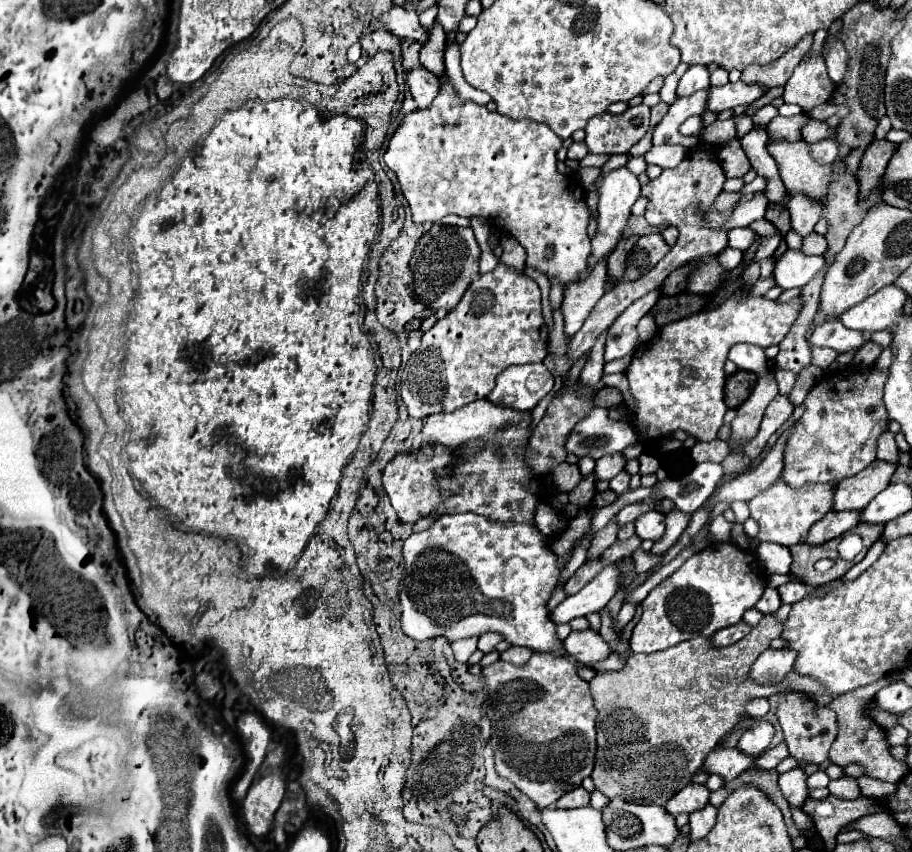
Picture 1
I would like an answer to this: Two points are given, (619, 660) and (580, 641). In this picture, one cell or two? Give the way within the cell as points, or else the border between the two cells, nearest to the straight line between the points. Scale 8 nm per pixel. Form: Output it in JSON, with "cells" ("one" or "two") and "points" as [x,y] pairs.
{"cells":"two","points":[[591,667],[594,664],[597,664],[598,662],[603,662],[604,660],[606,660],[612,654],[613,651]]}

